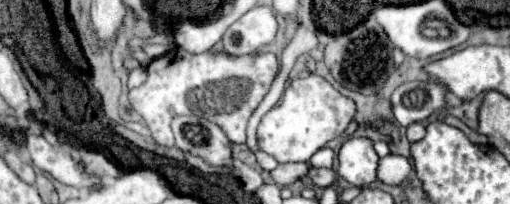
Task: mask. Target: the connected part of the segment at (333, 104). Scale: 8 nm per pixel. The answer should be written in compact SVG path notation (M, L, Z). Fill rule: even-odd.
M322 76L296 78L288 84L282 100L258 124L258 148L278 162L308 162L330 140L338 138L354 118L354 102L344 98Z

